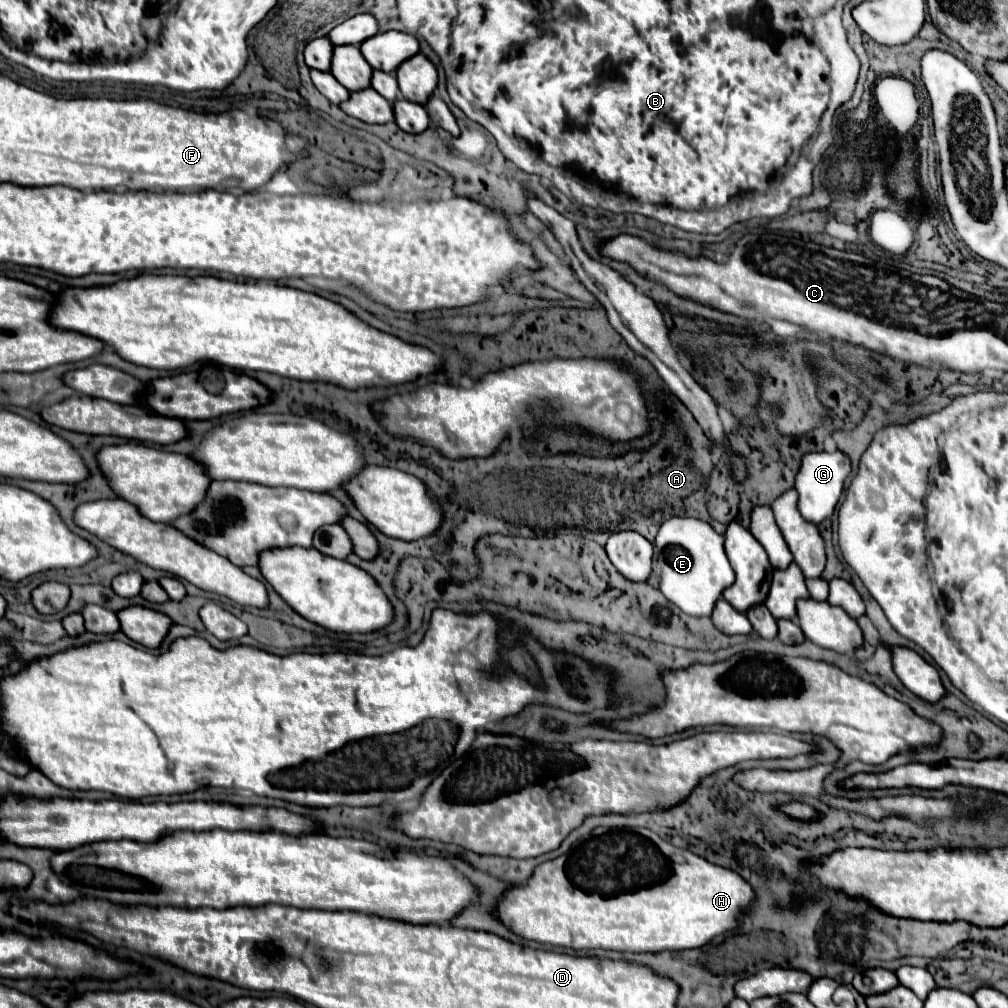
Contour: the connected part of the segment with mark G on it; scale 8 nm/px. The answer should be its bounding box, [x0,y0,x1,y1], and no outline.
[796,449,850,523]

